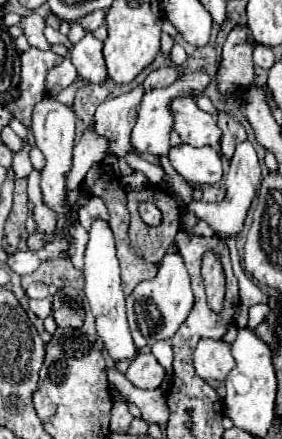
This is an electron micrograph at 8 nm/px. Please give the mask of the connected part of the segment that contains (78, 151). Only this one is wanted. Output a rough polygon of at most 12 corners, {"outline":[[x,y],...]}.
{"outline":[[89,126],[73,148],[67,190],[81,190],[87,170],[109,156]]}

